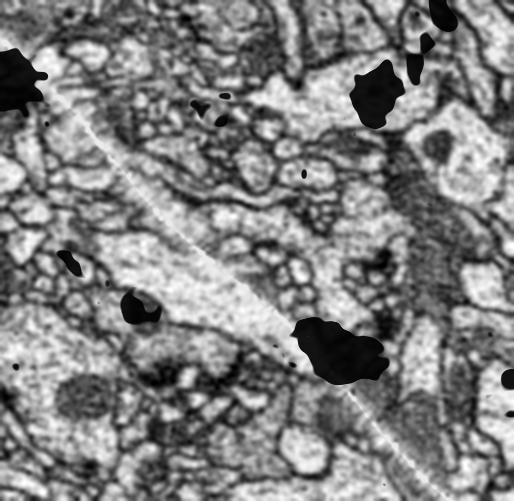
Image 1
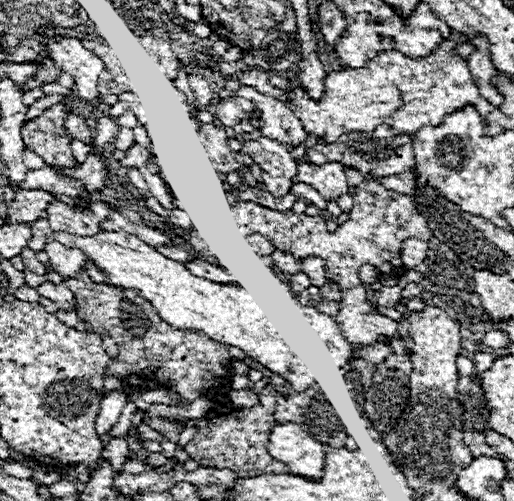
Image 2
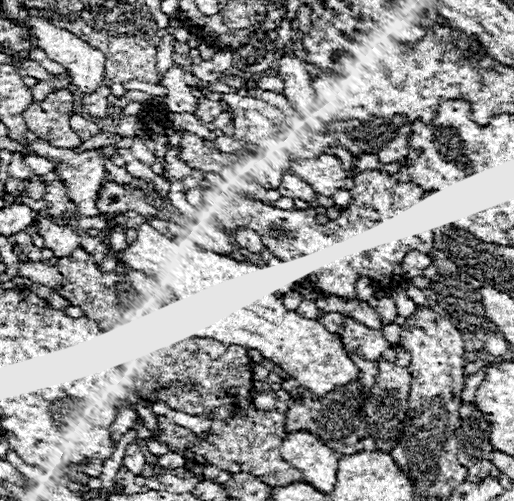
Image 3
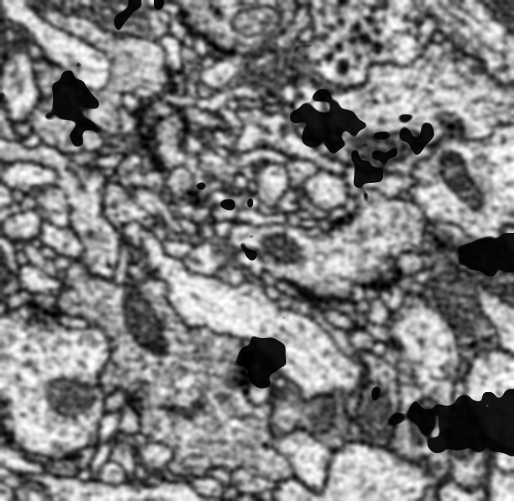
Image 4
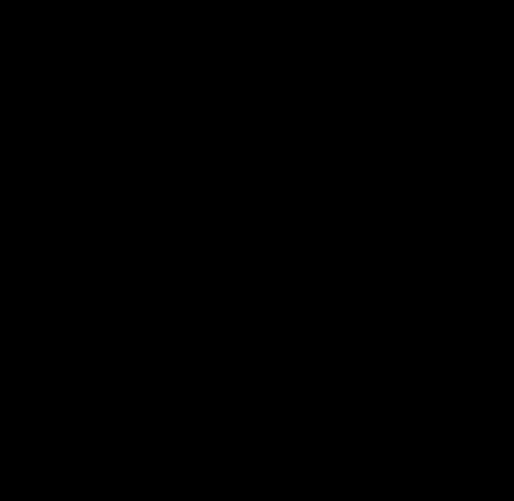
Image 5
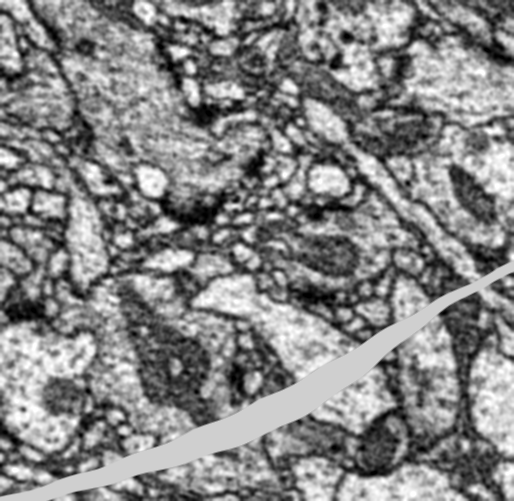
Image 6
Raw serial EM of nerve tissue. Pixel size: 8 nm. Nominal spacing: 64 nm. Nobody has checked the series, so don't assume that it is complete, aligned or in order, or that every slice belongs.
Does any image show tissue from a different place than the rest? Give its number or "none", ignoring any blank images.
none

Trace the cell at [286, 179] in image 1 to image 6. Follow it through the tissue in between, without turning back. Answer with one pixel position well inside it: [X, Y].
[329, 180]

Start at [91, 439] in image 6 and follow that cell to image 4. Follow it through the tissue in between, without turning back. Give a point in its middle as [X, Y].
[109, 426]

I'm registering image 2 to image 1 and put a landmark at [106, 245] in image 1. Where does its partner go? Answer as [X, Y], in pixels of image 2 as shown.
[91, 246]

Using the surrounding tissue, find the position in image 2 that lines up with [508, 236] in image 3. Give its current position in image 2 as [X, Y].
[506, 223]

